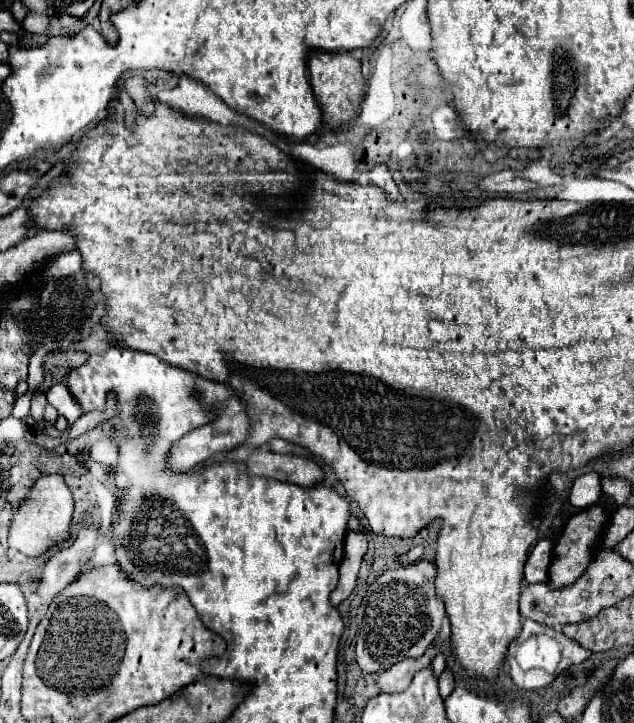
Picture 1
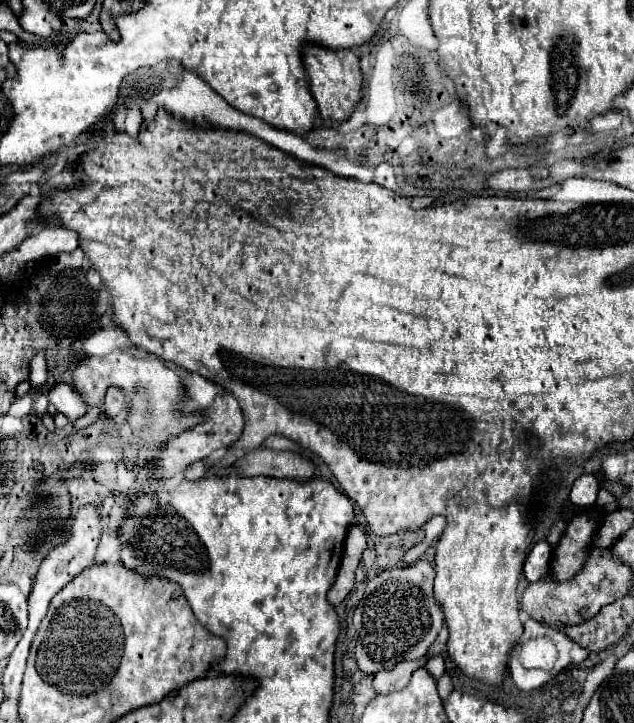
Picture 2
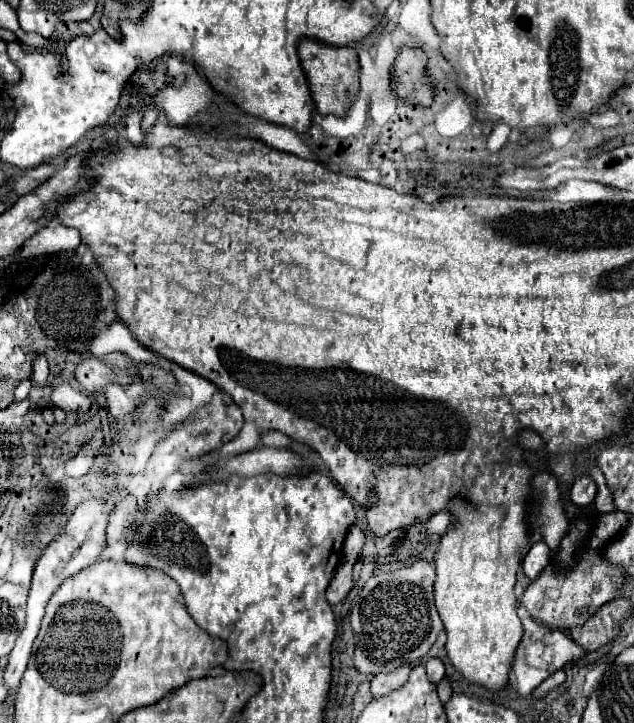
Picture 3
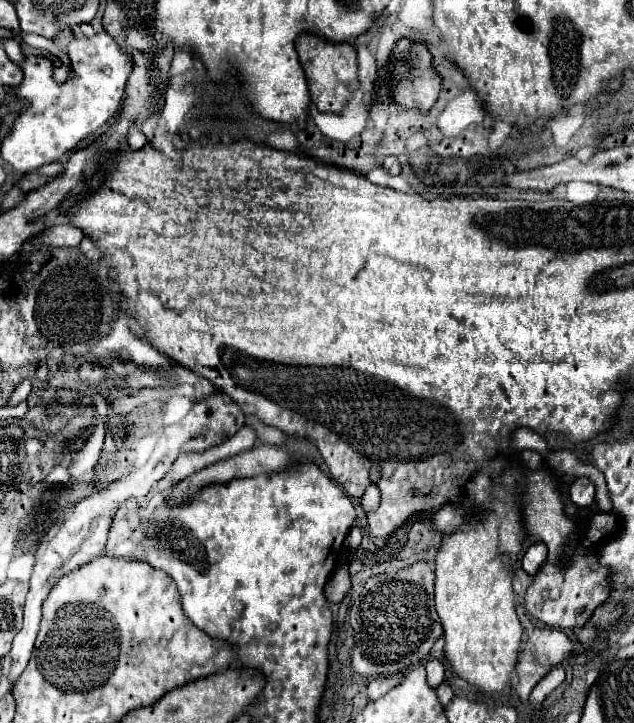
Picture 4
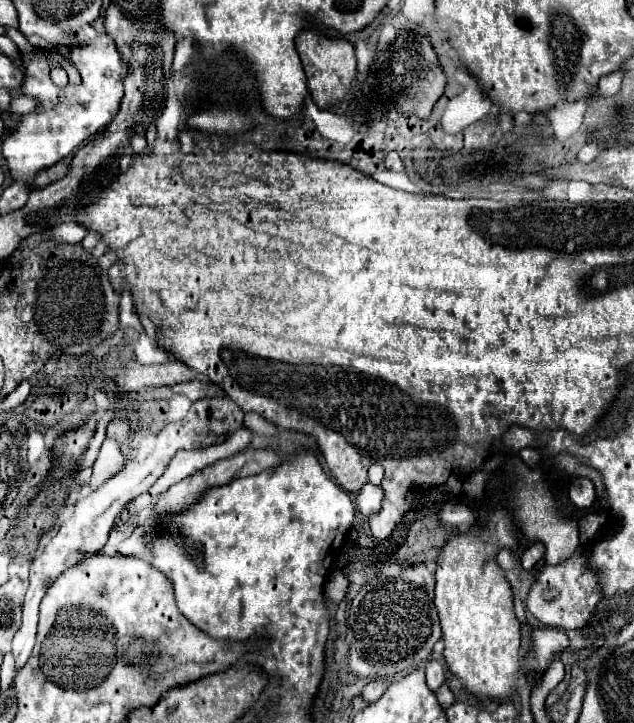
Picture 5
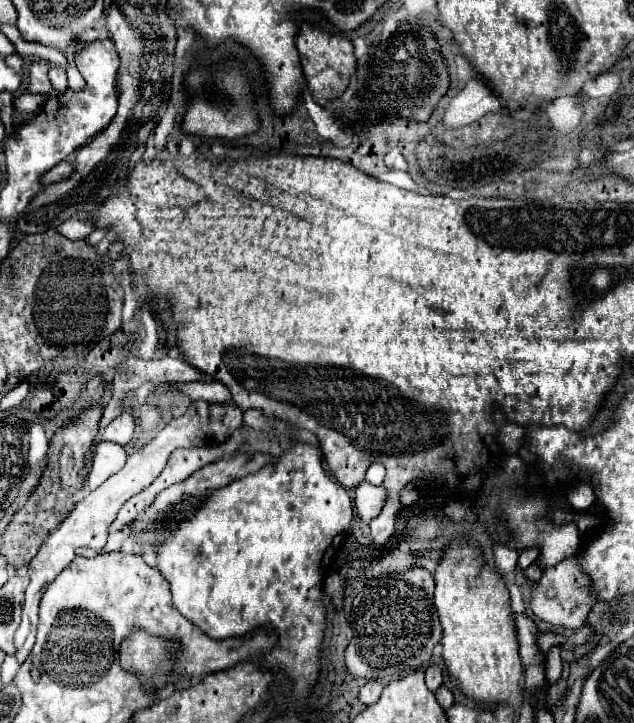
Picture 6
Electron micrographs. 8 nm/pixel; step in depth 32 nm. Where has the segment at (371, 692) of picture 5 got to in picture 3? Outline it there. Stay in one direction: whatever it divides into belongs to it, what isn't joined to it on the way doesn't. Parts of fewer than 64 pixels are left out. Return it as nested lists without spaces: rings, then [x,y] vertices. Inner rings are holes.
[[[412,666],[410,668],[398,668],[398,672],[390,672],[390,674],[378,674],[372,678],[370,682],[370,692],[372,692],[372,698],[380,698],[380,696],[386,696],[388,692],[392,692],[394,688],[400,688],[406,680],[408,680],[408,674],[410,674]]]

